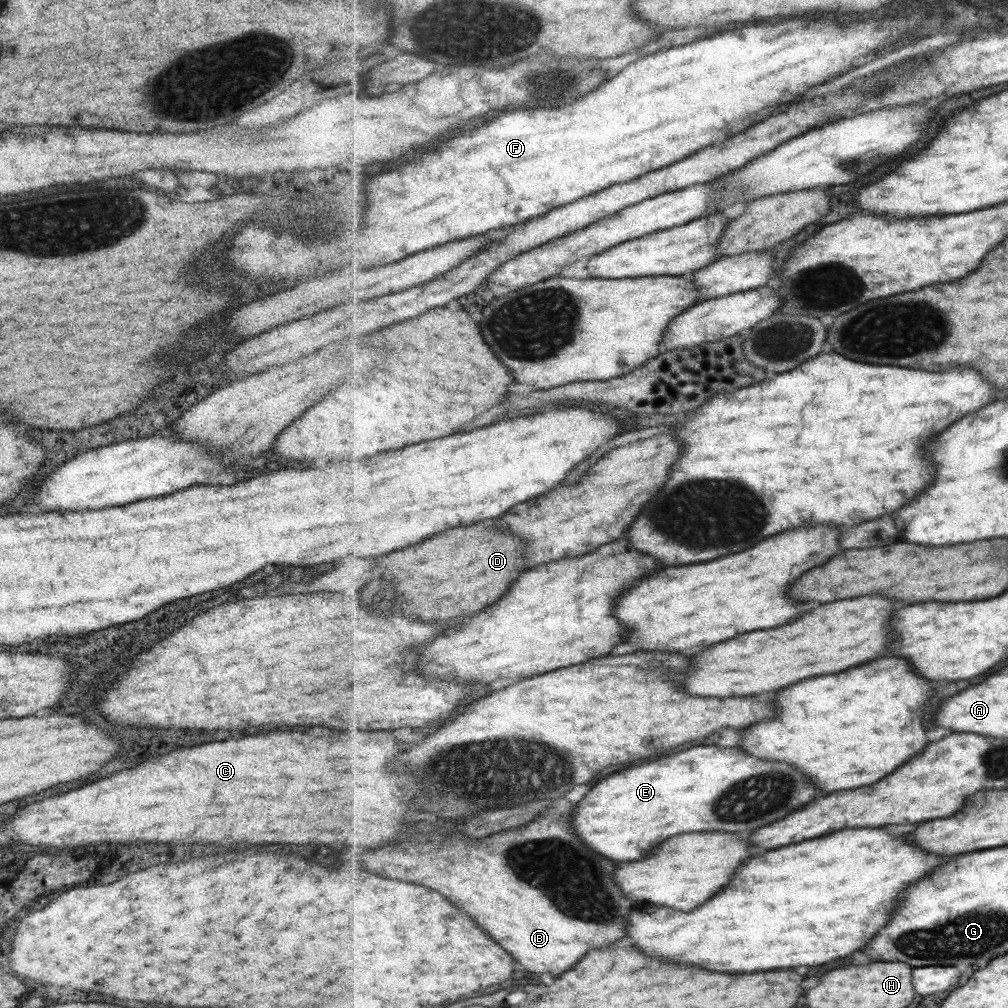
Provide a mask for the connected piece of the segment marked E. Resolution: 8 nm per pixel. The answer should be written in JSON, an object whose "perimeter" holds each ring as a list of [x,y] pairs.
{"perimeter":[[[695,746],[605,778],[577,804],[573,826],[577,834],[603,856],[615,862],[635,862],[643,860],[645,852],[649,856],[661,842],[677,834],[723,830],[741,832],[747,838],[755,830],[813,802],[817,794],[823,794],[823,790],[815,788],[815,784],[791,764],[759,760],[739,747]]]}

